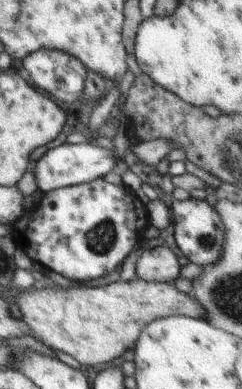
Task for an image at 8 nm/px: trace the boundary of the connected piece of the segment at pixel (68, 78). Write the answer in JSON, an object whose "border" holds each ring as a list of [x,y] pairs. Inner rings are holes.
{"border":[[[36,50],[22,60],[22,65],[28,71],[28,81],[60,103],[76,101],[85,92],[84,80],[88,70],[68,52]]]}

